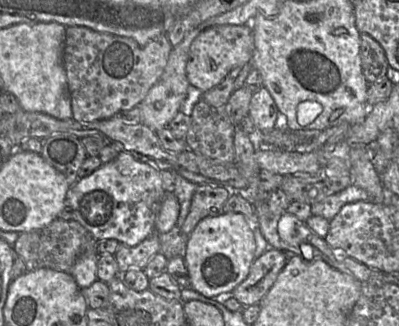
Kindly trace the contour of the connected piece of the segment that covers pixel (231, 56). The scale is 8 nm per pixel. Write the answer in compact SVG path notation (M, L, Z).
M217 25L201 31L192 41L186 61L186 77L200 94L220 83L236 67L250 63L254 50L250 25Z

